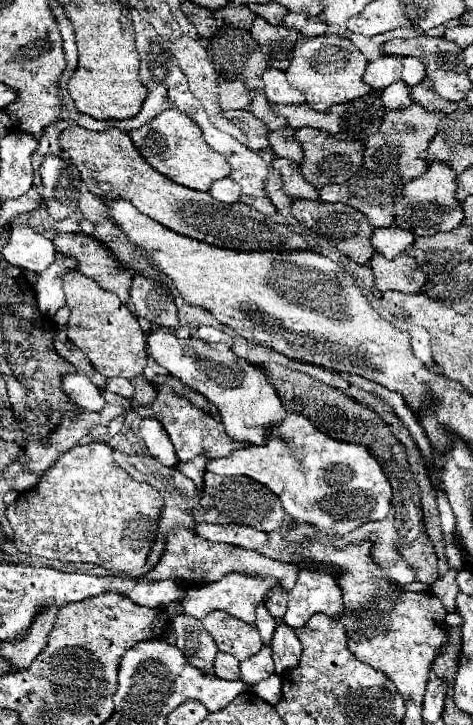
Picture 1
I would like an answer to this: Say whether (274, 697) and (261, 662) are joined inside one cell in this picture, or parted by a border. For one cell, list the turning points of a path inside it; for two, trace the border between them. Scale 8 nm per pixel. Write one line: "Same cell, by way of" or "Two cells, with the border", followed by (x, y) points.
Two cells, with the border (252, 687), (254, 683), (261, 682), (261, 680), (267, 679), (269, 678), (269, 676), (272, 676), (275, 673)

